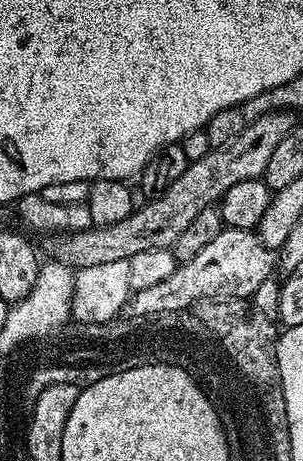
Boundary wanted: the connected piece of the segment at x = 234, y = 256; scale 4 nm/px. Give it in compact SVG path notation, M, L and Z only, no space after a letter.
M225 227L221 229L218 239L214 239L214 243L206 243L206 247L202 247L202 251L198 251L192 261L179 264L170 279L164 279L154 289L139 290L139 295L145 307L161 308L166 315L180 313L184 308L187 310L190 303L209 294L222 295L234 291L259 294L260 288L267 283L268 276L272 273L272 265L274 269L273 250L267 249L255 232L243 233L239 229Z

